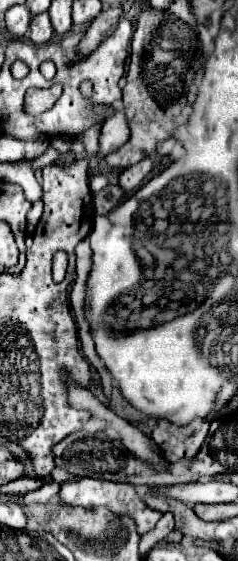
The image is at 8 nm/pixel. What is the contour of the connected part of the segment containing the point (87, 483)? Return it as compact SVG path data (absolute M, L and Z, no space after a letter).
M79 477L77 481L61 483L59 497L61 497L61 501L65 501L69 505L81 505L81 507L99 507L99 505L103 505L103 507L107 507L115 515L129 515L129 517L135 519L137 529L141 531L141 535L151 531L157 525L157 521L163 517L163 513L147 507L145 501L135 491L135 487L129 485L129 483L113 483L113 481L93 479L93 477Z

